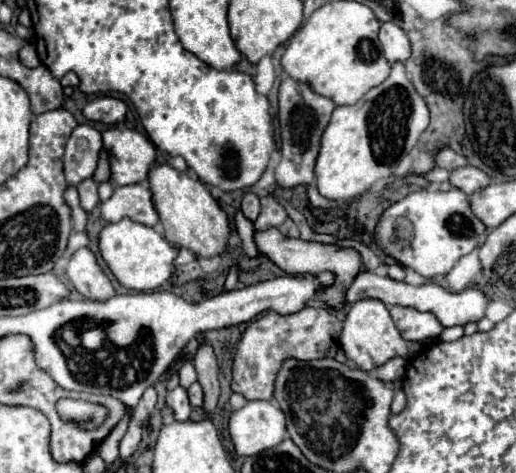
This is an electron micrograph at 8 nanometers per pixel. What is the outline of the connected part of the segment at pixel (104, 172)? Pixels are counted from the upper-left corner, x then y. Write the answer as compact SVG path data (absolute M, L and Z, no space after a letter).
M102 150L100 152L100 160L98 160L98 168L96 168L96 172L94 172L94 176L92 176L98 184L100 182L106 182L106 180L110 180L110 164L108 164L108 154L106 154L106 150Z

